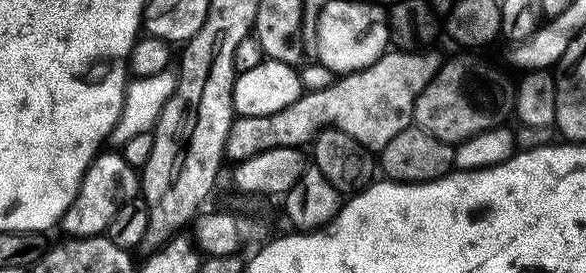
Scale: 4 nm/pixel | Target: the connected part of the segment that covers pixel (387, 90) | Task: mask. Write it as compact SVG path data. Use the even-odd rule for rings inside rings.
M389 49L384 52L382 57L378 57L378 61L374 61L374 65L361 71L341 74L326 89L305 90L300 99L294 101L294 105L286 105L286 109L278 109L278 113L270 113L266 117L241 115L233 118L232 127L228 130L228 144L224 146L225 156L229 160L232 159L233 164L237 164L243 163L245 159L250 159L257 154L266 153L270 149L278 149L279 147L303 148L304 143L311 144L321 131L329 129L346 133L350 137L354 137L354 141L358 141L358 145L362 145L373 153L379 153L383 147L390 145L390 141L394 141L394 137L398 137L398 133L413 126L414 105L418 101L422 89L426 89L426 85L430 85L430 81L440 72L442 66L442 58L440 59L439 53L428 51L432 49L400 50L404 51Z

